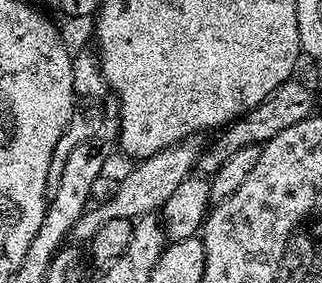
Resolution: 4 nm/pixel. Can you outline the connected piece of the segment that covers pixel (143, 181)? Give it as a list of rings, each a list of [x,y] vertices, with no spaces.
[[[192,140],[180,142],[154,156],[139,159],[130,176],[123,178],[113,189],[116,191],[101,206],[93,205],[84,211],[78,224],[74,224],[70,235],[71,241],[76,244],[88,244],[98,232],[98,228],[109,223],[110,220],[133,221],[147,214],[159,212],[166,204],[166,200],[170,200],[174,188],[178,188],[178,184],[182,184],[182,180],[186,180],[193,173],[198,157],[198,149],[196,150],[194,143],[195,141]]]

